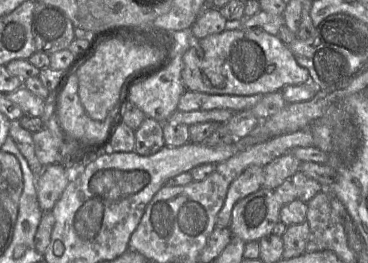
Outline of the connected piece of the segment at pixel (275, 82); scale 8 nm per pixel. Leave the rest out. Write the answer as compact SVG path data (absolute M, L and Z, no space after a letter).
M240 28L225 30L199 40L193 40L191 37L191 46L182 52L181 58L183 61L181 77L185 89L210 95L268 94L277 92L285 86L302 85L310 81L308 70L297 63L289 46L285 45L277 36L262 30Z

